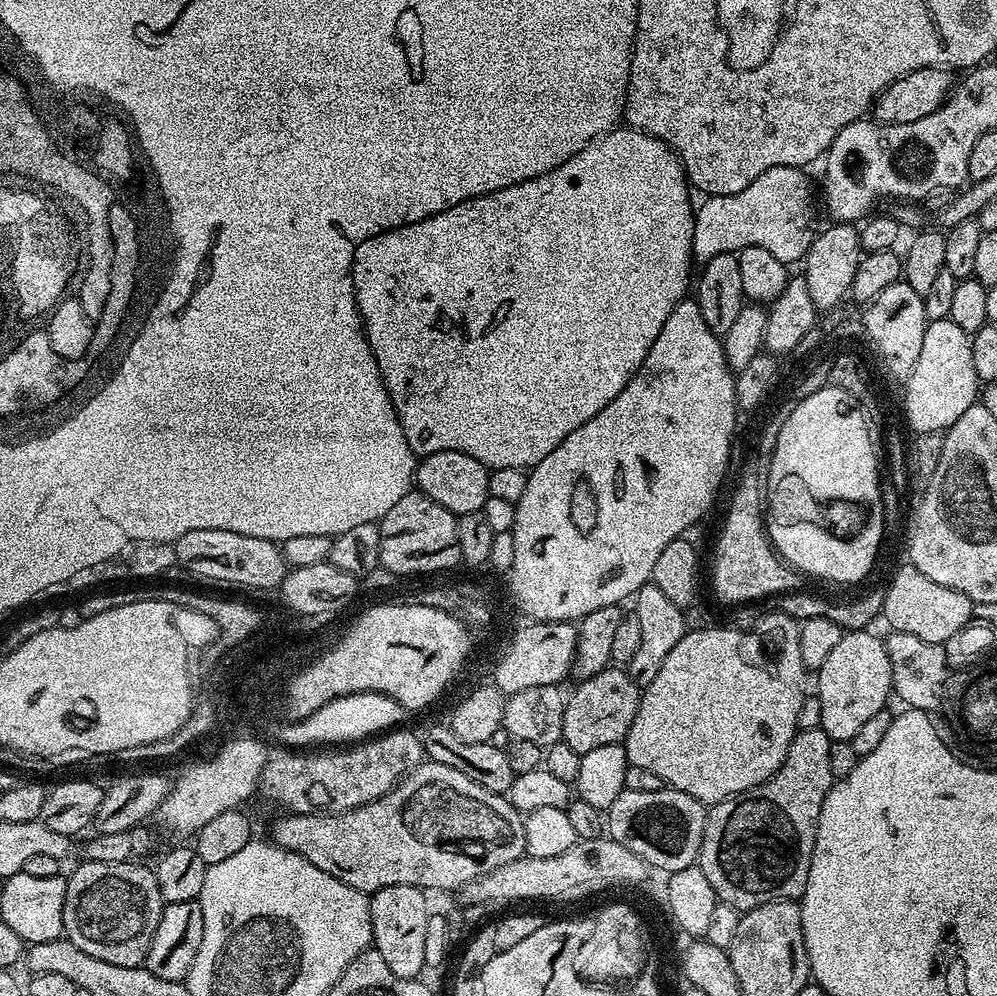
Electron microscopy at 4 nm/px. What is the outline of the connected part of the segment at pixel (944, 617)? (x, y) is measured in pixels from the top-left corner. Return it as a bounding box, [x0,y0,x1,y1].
[882,562,974,643]

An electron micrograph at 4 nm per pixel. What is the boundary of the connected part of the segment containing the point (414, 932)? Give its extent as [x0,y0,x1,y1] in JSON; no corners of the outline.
[370,886,430,980]

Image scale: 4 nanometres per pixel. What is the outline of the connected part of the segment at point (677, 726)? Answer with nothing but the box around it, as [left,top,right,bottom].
[623,612,806,806]

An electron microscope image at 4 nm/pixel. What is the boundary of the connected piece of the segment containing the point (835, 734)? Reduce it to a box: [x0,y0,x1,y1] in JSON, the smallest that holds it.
[815,630,893,740]

